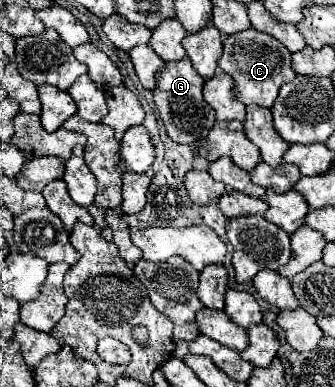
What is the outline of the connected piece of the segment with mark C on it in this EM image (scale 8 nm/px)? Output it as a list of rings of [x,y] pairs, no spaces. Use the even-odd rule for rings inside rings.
[[[247,29],[225,37],[219,67],[235,79],[235,97],[243,105],[259,105],[267,109],[273,107],[281,85],[293,81],[295,77],[295,71],[291,69],[289,49],[271,35],[265,35],[257,29]]]

